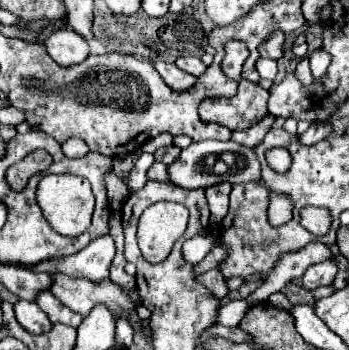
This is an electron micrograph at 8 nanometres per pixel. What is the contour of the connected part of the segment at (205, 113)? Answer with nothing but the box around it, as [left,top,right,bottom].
[200,80,268,130]

